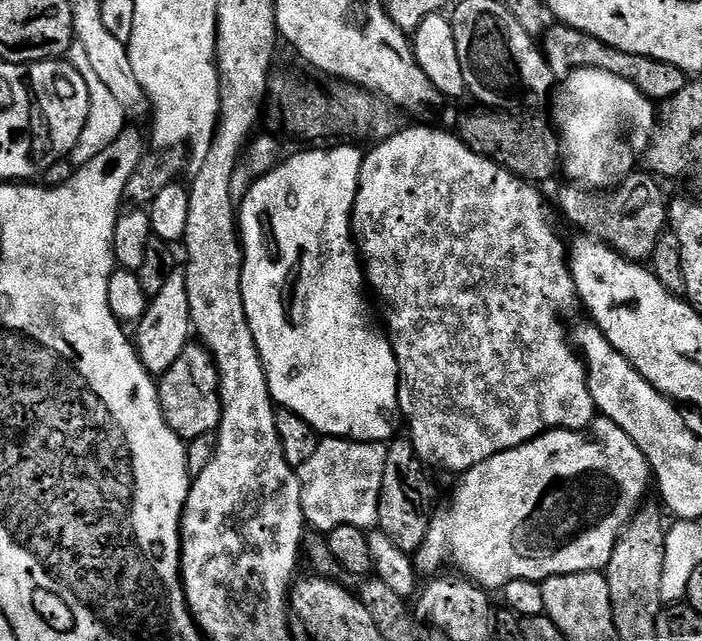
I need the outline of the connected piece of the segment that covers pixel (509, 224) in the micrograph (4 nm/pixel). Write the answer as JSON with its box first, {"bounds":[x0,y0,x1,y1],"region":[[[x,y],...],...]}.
{"bounds":[352,126,598,474],"region":[[[404,126],[394,135],[379,141],[373,147],[376,149],[364,156],[358,194],[352,207],[352,235],[367,287],[371,291],[373,288],[377,298],[384,303],[384,320],[388,323],[386,335],[392,341],[400,371],[400,415],[403,423],[408,423],[407,435],[421,460],[429,465],[441,464],[448,472],[463,474],[486,462],[486,458],[522,446],[543,432],[551,432],[553,428],[587,429],[597,419],[598,413],[588,389],[588,369],[570,343],[569,329],[564,329],[560,321],[559,308],[577,307],[578,297],[572,271],[568,268],[566,244],[560,241],[559,234],[548,221],[544,200],[536,189],[539,187],[525,182],[513,172],[507,172],[502,164],[481,156],[459,136],[448,132]]]}

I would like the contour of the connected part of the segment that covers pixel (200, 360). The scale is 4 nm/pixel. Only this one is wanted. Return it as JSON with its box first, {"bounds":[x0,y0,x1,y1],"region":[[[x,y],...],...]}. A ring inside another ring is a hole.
{"bounds":[158,342,220,442],"region":[[[189,342],[182,350],[178,362],[174,362],[174,366],[164,368],[162,374],[164,377],[159,377],[158,380],[160,409],[170,426],[170,430],[174,430],[174,434],[178,434],[180,439],[185,442],[198,438],[207,432],[216,432],[220,427],[220,375],[208,349],[199,342]]]}

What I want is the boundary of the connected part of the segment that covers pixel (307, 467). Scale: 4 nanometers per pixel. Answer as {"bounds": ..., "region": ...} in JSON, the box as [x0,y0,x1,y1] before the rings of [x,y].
{"bounds":[298,439,388,534],"region":[[[321,439],[318,450],[298,469],[307,527],[325,534],[338,526],[375,529],[380,522],[382,474],[386,474],[387,453],[388,444],[384,442]]]}

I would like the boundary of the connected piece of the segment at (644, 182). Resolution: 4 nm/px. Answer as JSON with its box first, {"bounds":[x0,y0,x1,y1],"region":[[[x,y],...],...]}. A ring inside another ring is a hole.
{"bounds":[556,170,669,262],"region":[[[636,170],[631,176],[624,177],[622,183],[611,190],[568,186],[572,188],[562,189],[556,200],[560,203],[565,218],[570,223],[577,224],[581,233],[613,248],[629,262],[644,262],[656,249],[657,241],[665,235],[668,224],[669,201],[664,200],[664,192],[660,189],[659,183],[661,184],[661,181],[655,175],[644,170]]]}

